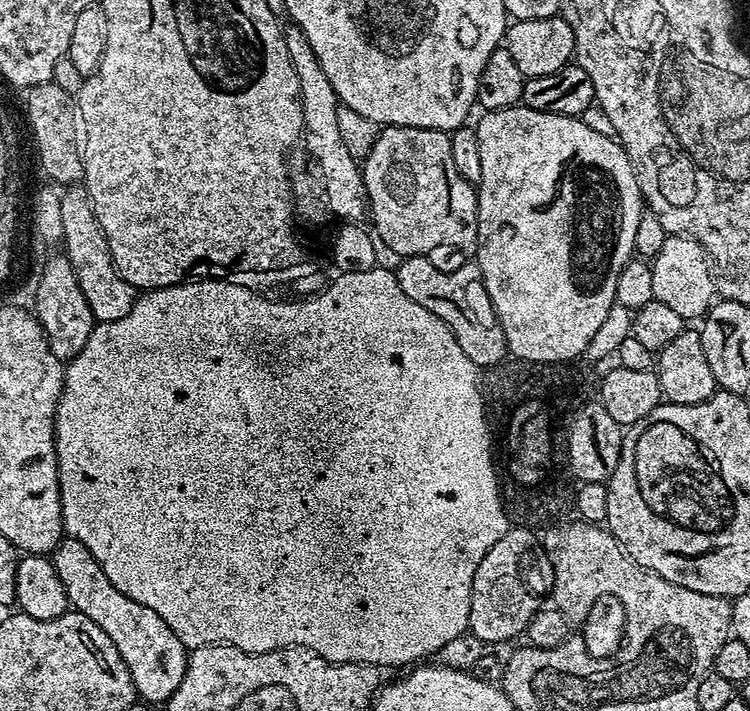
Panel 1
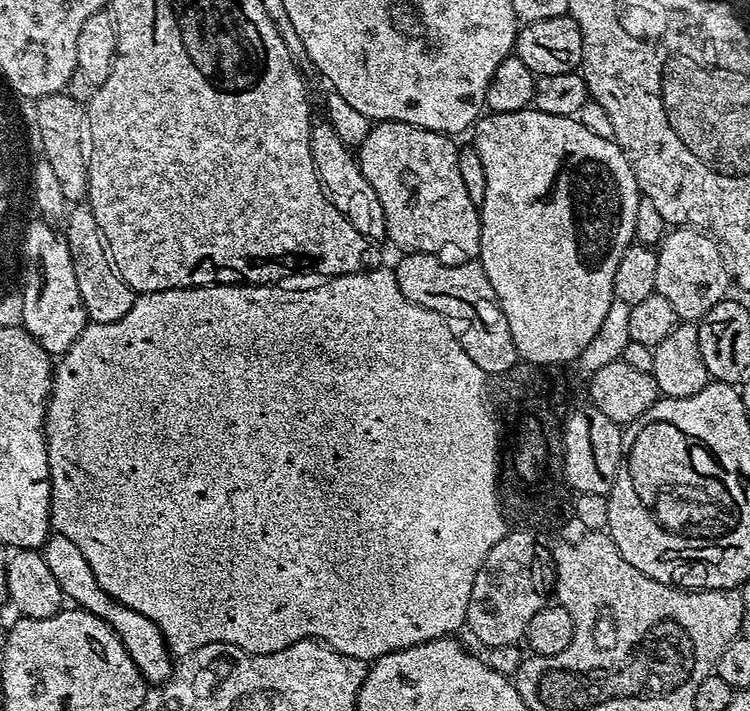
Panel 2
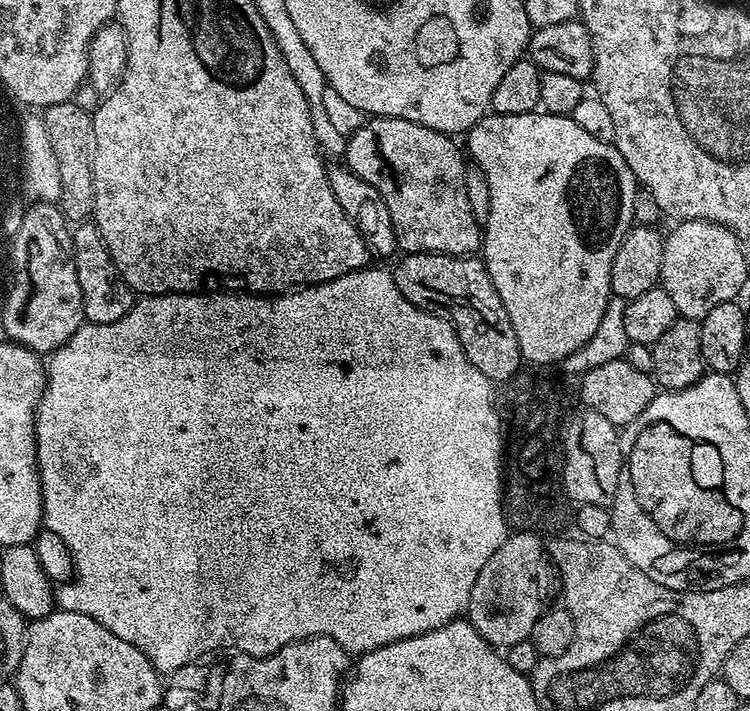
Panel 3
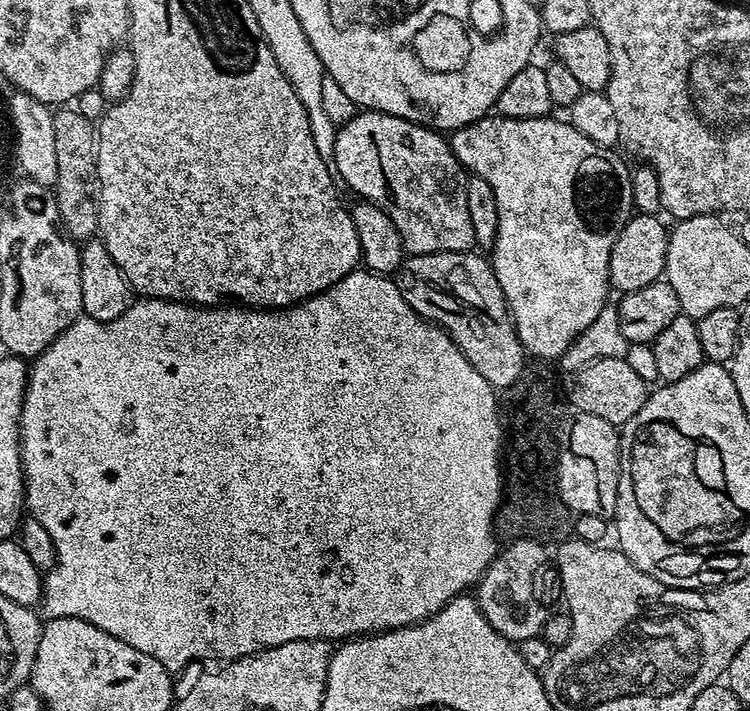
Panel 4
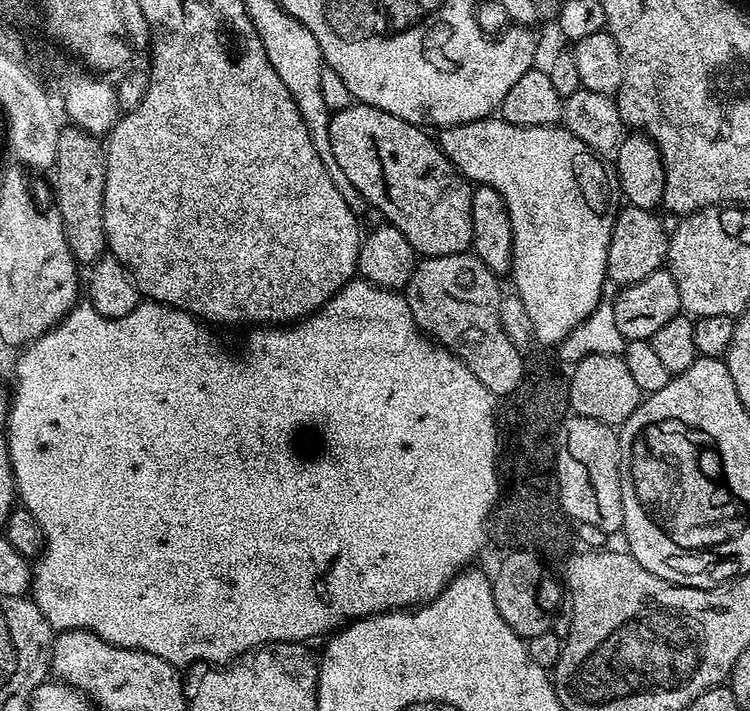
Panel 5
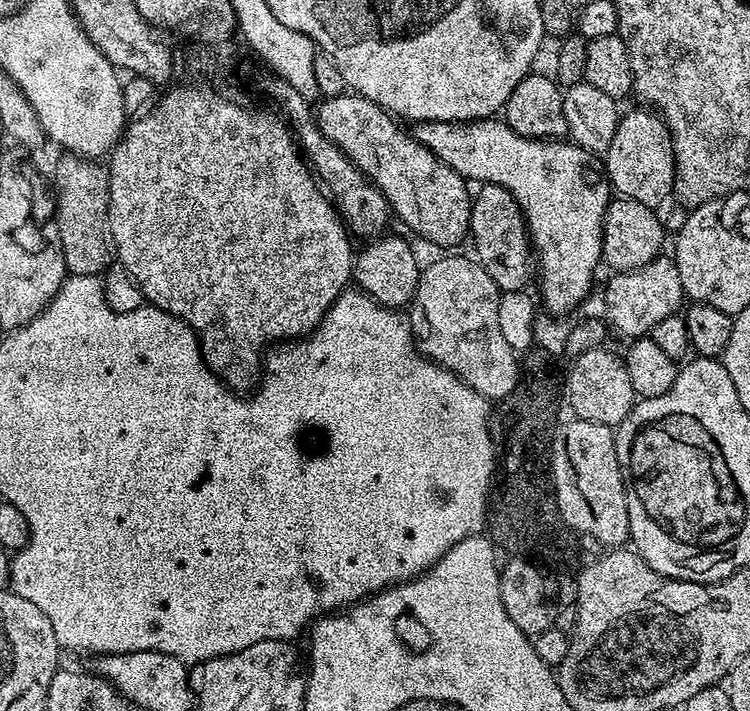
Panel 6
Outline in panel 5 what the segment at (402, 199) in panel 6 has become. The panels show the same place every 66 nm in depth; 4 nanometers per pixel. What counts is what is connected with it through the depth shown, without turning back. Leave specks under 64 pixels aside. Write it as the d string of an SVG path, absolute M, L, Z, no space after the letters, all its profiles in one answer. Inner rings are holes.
M353 102L346 110L331 113L329 118L330 150L335 171L352 183L352 188L368 204L381 212L387 223L394 225L421 257L449 256L467 252L472 246L470 198L473 185L446 158L439 143L427 136L419 124L411 124L386 110Z

